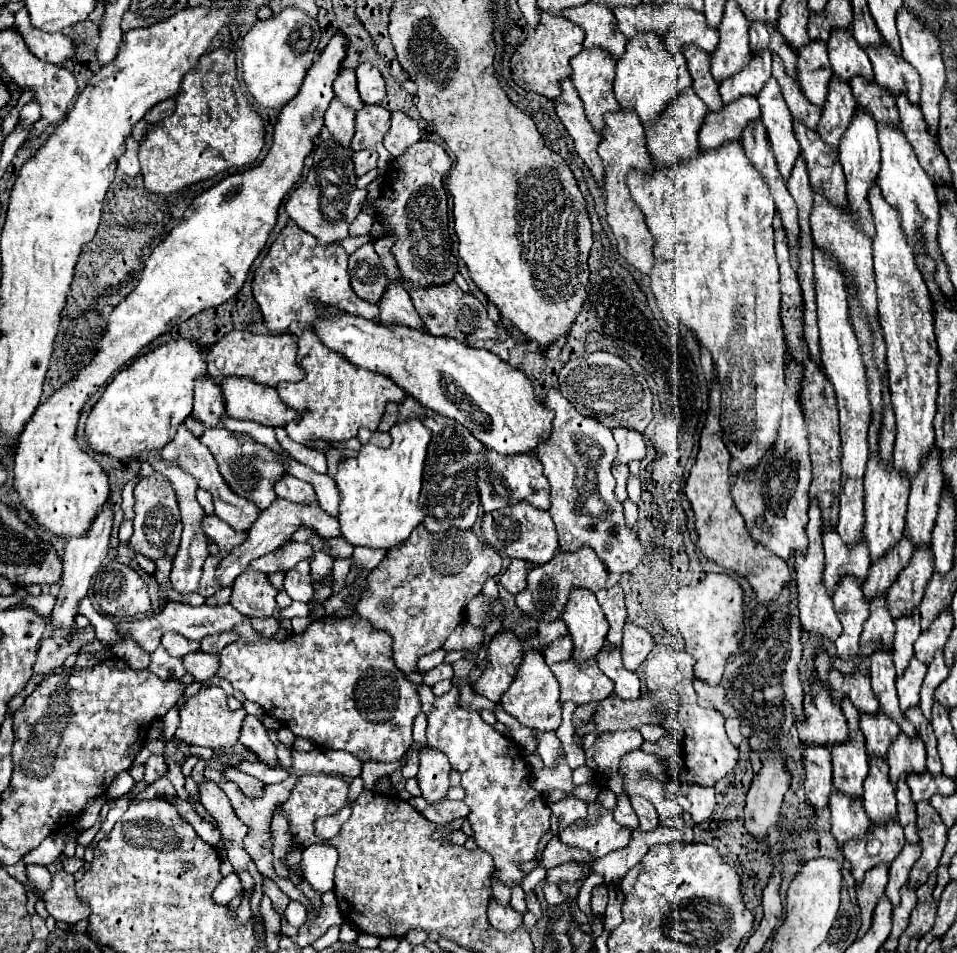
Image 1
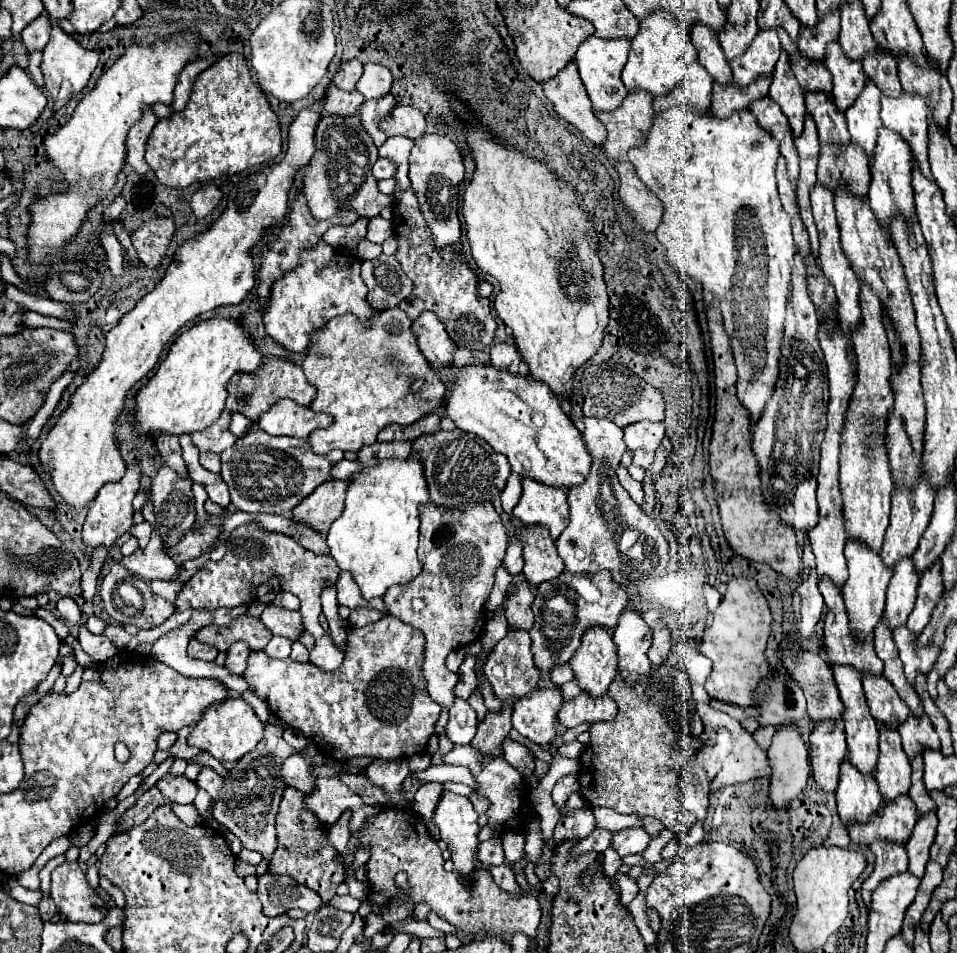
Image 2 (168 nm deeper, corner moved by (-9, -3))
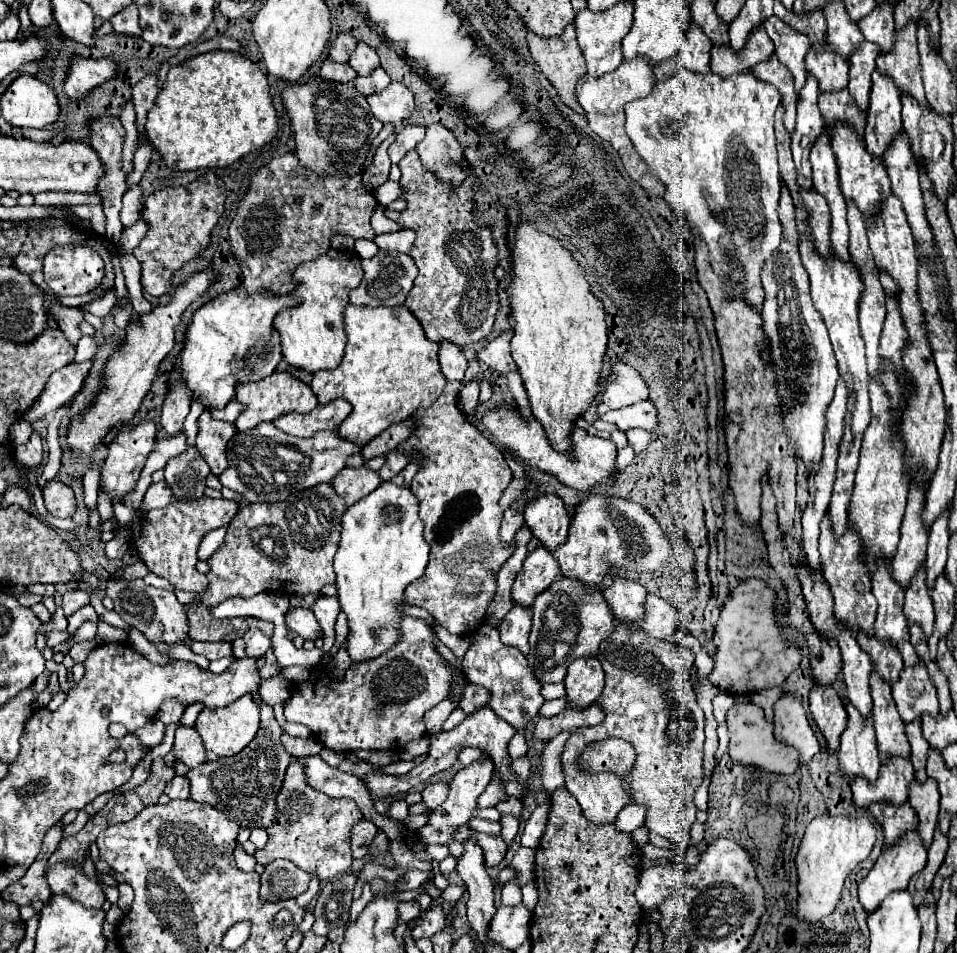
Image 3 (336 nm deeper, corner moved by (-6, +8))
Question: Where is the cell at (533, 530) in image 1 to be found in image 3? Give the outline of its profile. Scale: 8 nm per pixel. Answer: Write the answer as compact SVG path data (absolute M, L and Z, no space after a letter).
M538 545L536 551L526 557L522 571L516 575L510 595L512 605L532 607L534 597L538 597L538 593L544 593L558 575L558 561L552 557L548 549Z

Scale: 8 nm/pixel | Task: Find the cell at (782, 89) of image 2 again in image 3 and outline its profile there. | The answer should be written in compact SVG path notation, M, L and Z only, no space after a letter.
M774 15L768 17L766 25L762 27L766 29L768 37L774 41L776 57L792 71L796 91L800 91L808 75L804 57L810 51L810 39L804 33L796 33L796 29L790 29L790 25L786 25Z

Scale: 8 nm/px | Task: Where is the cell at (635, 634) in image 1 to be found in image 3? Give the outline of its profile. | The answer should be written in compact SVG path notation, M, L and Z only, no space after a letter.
M650 593L646 597L644 609L646 609L646 615L642 621L642 629L646 631L646 635L654 639L664 639L664 641L670 639L678 627L680 613L666 599Z

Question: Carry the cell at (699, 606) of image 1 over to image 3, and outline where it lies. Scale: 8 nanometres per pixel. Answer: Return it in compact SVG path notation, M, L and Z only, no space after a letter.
M758 579L740 581L720 611L714 635L718 639L718 651L714 655L716 667L710 673L710 681L730 695L748 695L766 687L780 685L802 663L800 647L796 643L782 641L780 625L776 623L774 615L774 601L764 599L762 591L772 589L768 589Z

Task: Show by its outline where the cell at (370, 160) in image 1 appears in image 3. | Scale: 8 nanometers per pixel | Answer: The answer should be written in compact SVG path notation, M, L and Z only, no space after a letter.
M406 125L404 129L400 129L396 133L394 143L388 149L392 163L400 163L400 159L422 141L424 133L426 133L426 127L422 127L422 125Z

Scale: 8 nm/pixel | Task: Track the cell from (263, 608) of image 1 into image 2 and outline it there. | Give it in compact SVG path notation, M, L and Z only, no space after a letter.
M265 604L259 620L267 630L279 636L287 636L291 640L297 640L303 626L301 626L301 614L289 612L285 608L277 608L275 604Z

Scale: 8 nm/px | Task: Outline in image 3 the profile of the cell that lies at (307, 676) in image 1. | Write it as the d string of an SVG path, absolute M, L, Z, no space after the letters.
M402 617L400 641L374 661L352 665L344 681L332 681L322 667L310 679L292 687L292 697L284 703L286 721L306 725L324 747L346 751L400 751L406 743L422 737L426 727L422 717L450 693L452 669L436 651L434 633L424 619Z

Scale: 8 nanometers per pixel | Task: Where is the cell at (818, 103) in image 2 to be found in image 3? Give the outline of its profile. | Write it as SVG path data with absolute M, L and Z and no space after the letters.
M826 47L824 53L808 51L806 67L818 79L822 91L838 91L848 85L850 65L846 57L838 57L838 53L830 53L830 47Z

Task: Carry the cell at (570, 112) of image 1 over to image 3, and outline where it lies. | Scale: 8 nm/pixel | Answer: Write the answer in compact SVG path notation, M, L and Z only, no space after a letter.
M574 23L566 25L564 33L560 37L548 37L548 39L542 39L538 37L536 33L528 33L528 45L530 45L530 53L534 57L534 61L540 65L542 73L548 77L548 81L558 89L560 93L560 99L570 107L574 109L576 113L584 113L584 109L576 103L576 83L578 79L584 75L584 69L586 69L586 61L582 57L582 49L578 47L578 41L576 41L576 29L574 29Z

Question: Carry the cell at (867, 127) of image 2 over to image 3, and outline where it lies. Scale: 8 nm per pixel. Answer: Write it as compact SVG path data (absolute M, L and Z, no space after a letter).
M868 41L858 47L858 53L850 57L850 95L854 97L856 105L862 109L868 109L868 97L872 89L872 71L876 69L876 57L878 57L878 45L870 45Z

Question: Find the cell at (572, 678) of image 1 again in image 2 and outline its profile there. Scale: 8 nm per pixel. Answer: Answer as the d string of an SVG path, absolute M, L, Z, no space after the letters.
M581 692L579 696L563 702L557 718L565 728L575 728L581 722L599 722L599 720L613 720L617 716L617 704L615 700L605 696L585 696Z

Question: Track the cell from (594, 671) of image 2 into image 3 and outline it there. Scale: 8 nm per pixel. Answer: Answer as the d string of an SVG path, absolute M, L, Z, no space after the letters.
M576 659L564 679L566 707L582 711L590 707L604 689L604 671L598 659Z

